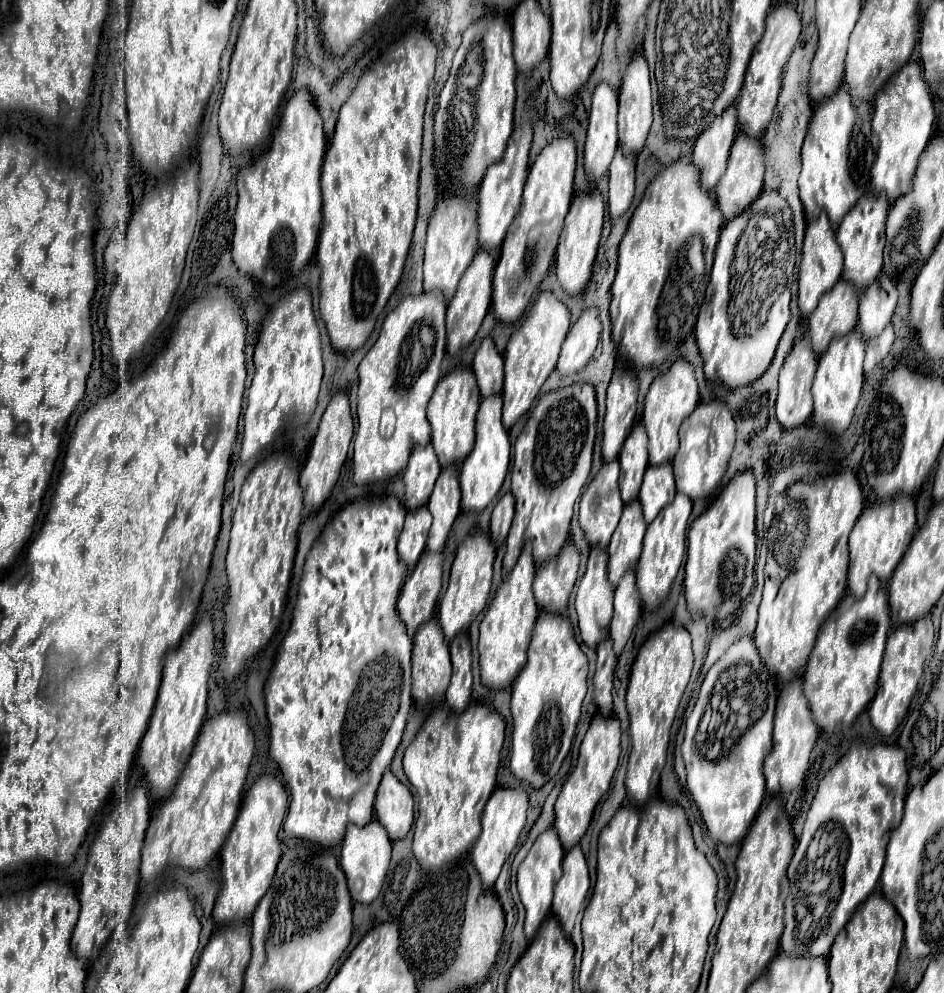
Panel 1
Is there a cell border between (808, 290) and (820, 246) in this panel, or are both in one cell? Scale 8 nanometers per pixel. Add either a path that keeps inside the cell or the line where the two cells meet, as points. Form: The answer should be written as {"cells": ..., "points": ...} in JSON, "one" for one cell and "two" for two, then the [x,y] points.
{"cells":"one","points":[[828,274]]}

